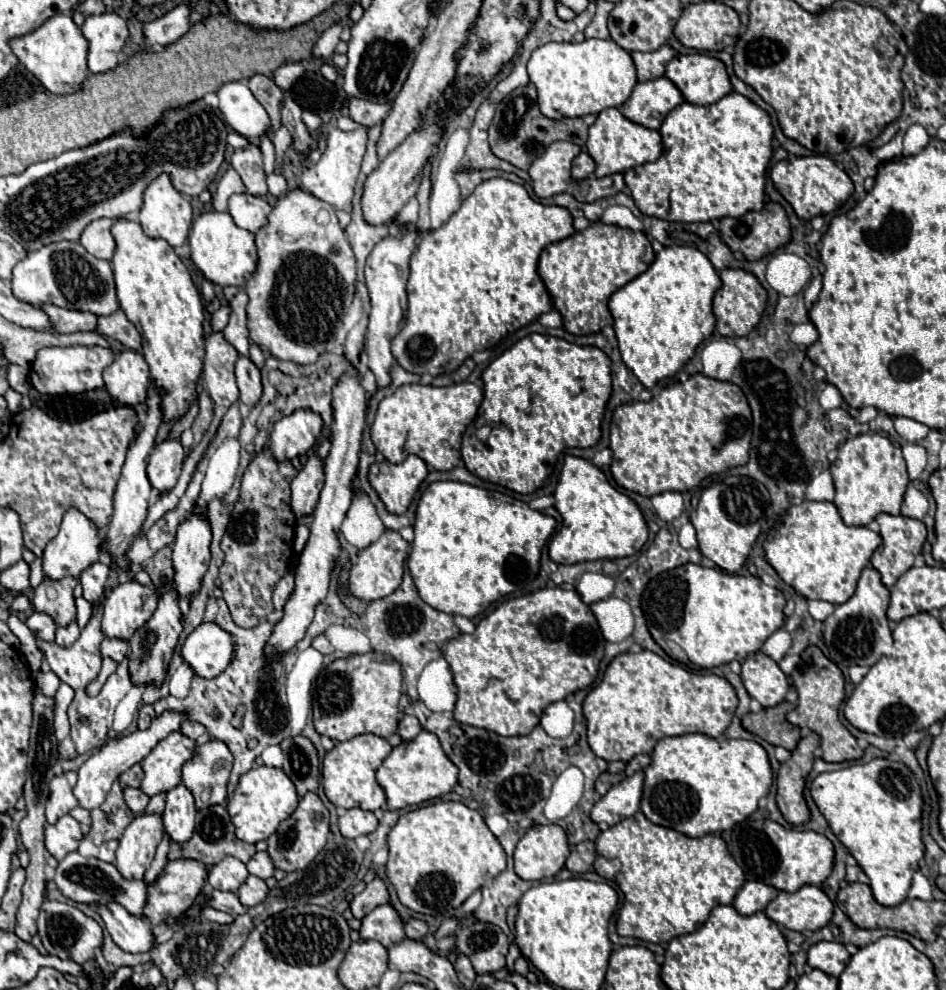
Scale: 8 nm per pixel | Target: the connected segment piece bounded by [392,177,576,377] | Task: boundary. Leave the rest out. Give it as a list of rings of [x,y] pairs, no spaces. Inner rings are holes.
[[[502,177],[480,183],[446,225],[422,235],[418,249],[410,259],[410,277],[406,285],[408,319],[392,341],[396,361],[410,373],[438,377],[460,367],[472,353],[496,345],[508,333],[514,333],[542,313],[548,313],[554,305],[538,275],[538,257],[546,245],[576,233],[572,221],[566,207],[542,205],[518,183]]]

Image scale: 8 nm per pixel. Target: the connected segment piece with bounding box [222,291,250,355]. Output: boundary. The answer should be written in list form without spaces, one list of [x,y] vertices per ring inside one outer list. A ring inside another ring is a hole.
[[[240,291],[232,301],[232,315],[230,321],[226,325],[226,329],[222,331],[224,337],[238,349],[240,355],[248,355],[248,329],[246,329],[246,303],[248,303],[248,295],[244,291]]]

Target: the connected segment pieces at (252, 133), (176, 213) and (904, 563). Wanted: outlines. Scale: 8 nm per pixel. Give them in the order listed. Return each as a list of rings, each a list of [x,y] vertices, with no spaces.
[[[232,81],[222,85],[218,89],[218,99],[228,127],[236,133],[254,141],[270,131],[270,117],[266,109],[244,83]]]
[[[160,175],[156,177],[146,193],[144,193],[144,207],[140,209],[140,215],[138,215],[138,221],[144,229],[144,233],[152,239],[164,239],[168,241],[172,247],[180,247],[186,243],[188,239],[188,231],[190,231],[190,225],[192,225],[192,205],[190,205],[190,199],[182,197],[170,183],[170,177],[168,175]]]
[[[880,513],[876,517],[876,521],[880,523],[882,545],[872,555],[872,567],[876,571],[880,571],[882,583],[886,587],[892,587],[896,583],[896,579],[914,565],[914,557],[922,551],[922,545],[926,541],[926,525],[918,519],[910,519],[910,517],[904,517],[904,515],[894,517],[894,515],[888,515],[888,513]]]

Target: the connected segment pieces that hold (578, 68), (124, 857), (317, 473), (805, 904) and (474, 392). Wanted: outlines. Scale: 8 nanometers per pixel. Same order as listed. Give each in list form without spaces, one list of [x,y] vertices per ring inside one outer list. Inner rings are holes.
[[[584,39],[582,43],[546,43],[538,47],[528,61],[530,81],[538,89],[540,111],[550,119],[582,117],[588,113],[598,115],[602,109],[620,107],[636,87],[636,67],[628,51],[616,45],[612,39]]]
[[[140,813],[126,827],[116,849],[116,869],[126,879],[142,879],[162,841],[164,823],[160,813]]]
[[[310,457],[302,471],[292,481],[292,511],[296,519],[302,519],[306,515],[312,515],[312,511],[318,505],[318,497],[324,485],[324,469],[322,461],[318,457]]]
[[[804,885],[794,893],[780,891],[766,907],[766,915],[772,921],[800,933],[822,929],[832,919],[832,913],[832,901],[820,887],[814,885]]]
[[[462,381],[448,387],[432,385],[404,385],[390,397],[380,401],[372,425],[372,441],[376,449],[390,461],[402,463],[408,455],[418,455],[428,467],[436,471],[450,471],[460,463],[462,435],[476,417],[482,403],[482,387]]]

